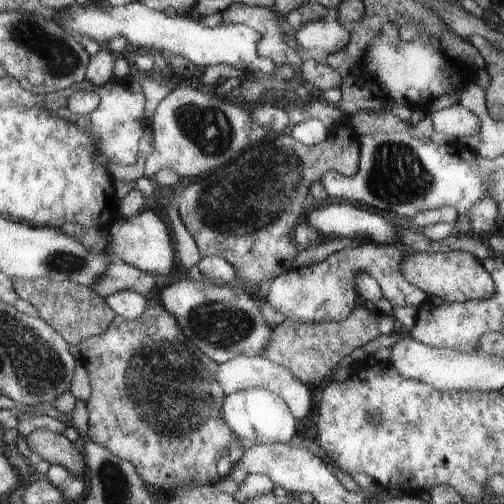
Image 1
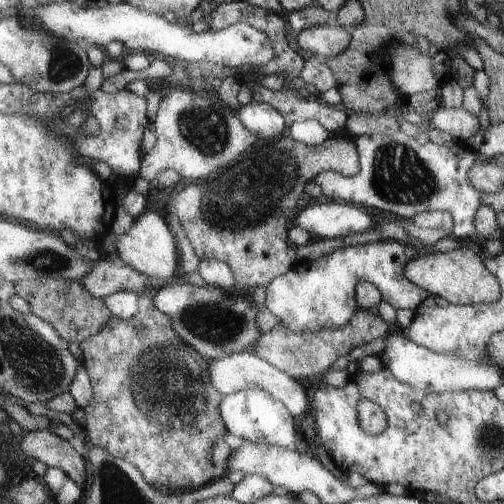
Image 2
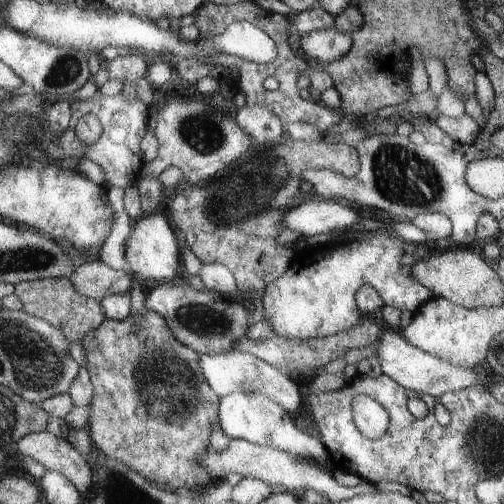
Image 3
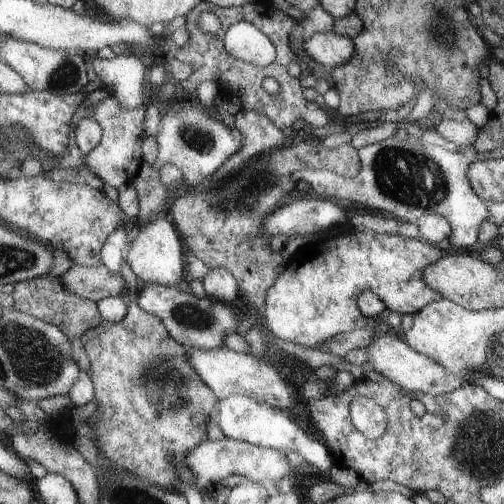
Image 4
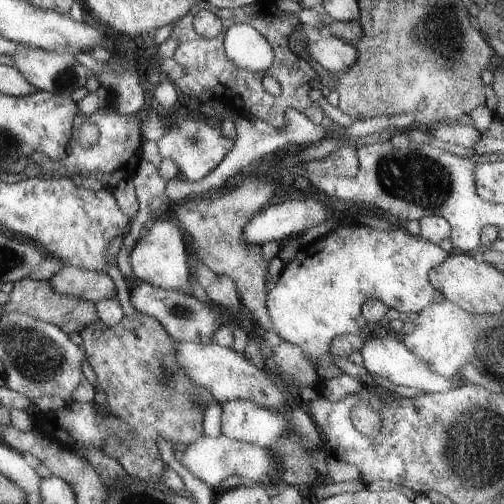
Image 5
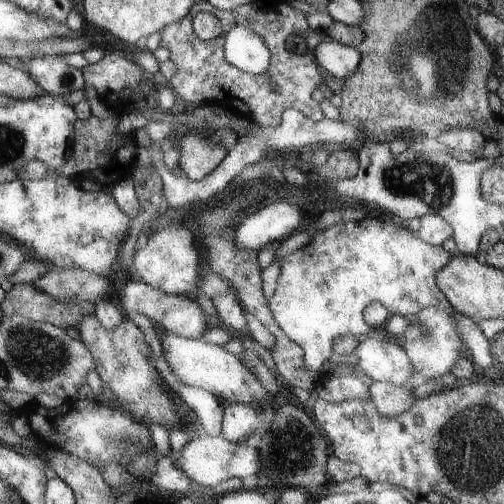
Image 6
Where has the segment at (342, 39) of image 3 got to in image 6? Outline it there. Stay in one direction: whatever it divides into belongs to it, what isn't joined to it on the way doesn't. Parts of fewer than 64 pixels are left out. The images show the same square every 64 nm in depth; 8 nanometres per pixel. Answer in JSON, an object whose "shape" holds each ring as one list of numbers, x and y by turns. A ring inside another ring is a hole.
{"shape":[[327,36,315,46,313,56,315,56,315,62,325,72,329,72,331,76,337,76,337,78,345,78,345,76,353,74,361,62,361,54,357,48,329,40]]}

